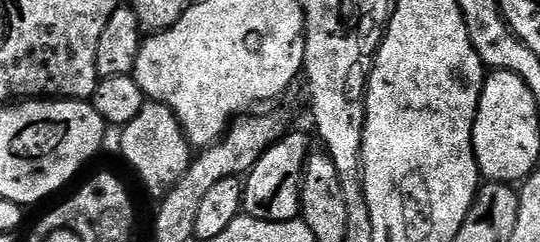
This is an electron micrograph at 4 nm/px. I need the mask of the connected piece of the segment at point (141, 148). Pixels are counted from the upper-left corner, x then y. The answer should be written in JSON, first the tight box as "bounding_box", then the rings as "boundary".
{"bounding_box":[120,102,191,197],"boundary":[[[146,102],[145,108],[120,132],[121,151],[137,170],[141,183],[156,197],[164,197],[189,170],[191,148],[177,115],[162,103]]]}

